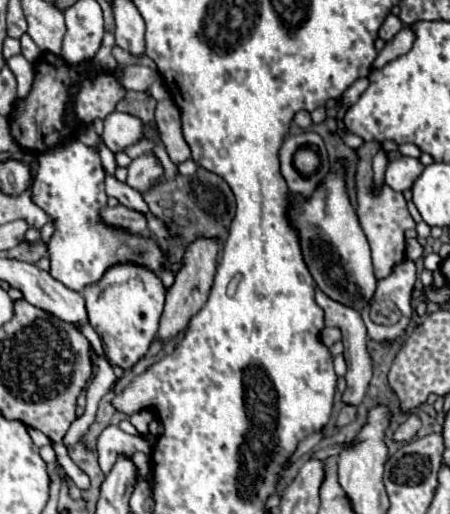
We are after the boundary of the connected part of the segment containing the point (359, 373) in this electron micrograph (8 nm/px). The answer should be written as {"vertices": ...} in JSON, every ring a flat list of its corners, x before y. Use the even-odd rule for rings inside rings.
{"vertices":[[316,290,316,304,324,310,324,320,326,320,326,326,336,326,342,330,342,342,344,342,344,358,346,358,346,364,348,364,348,372,346,372,346,382,348,382,348,388,344,392,344,402,348,404,360,404,366,396,366,390,368,390,368,384,372,380,372,358,368,354,368,334,366,334,366,326,360,318,360,312,358,310,352,310,352,308,346,308,342,304,338,304,336,300,330,300,322,290]]}

